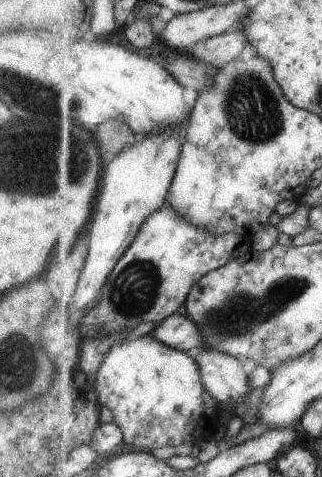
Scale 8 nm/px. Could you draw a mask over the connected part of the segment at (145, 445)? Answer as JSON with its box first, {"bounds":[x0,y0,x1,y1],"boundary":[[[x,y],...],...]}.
{"bounds":[96,334,224,453],"boundary":[[[123,334],[115,337],[112,350],[96,376],[96,393],[101,405],[106,406],[113,416],[113,422],[123,429],[124,441],[133,447],[149,453],[164,446],[182,446],[186,442],[199,442],[200,438],[217,438],[221,433],[219,420],[224,411],[202,384],[200,366],[192,352],[175,350],[144,335],[127,340]]]}

